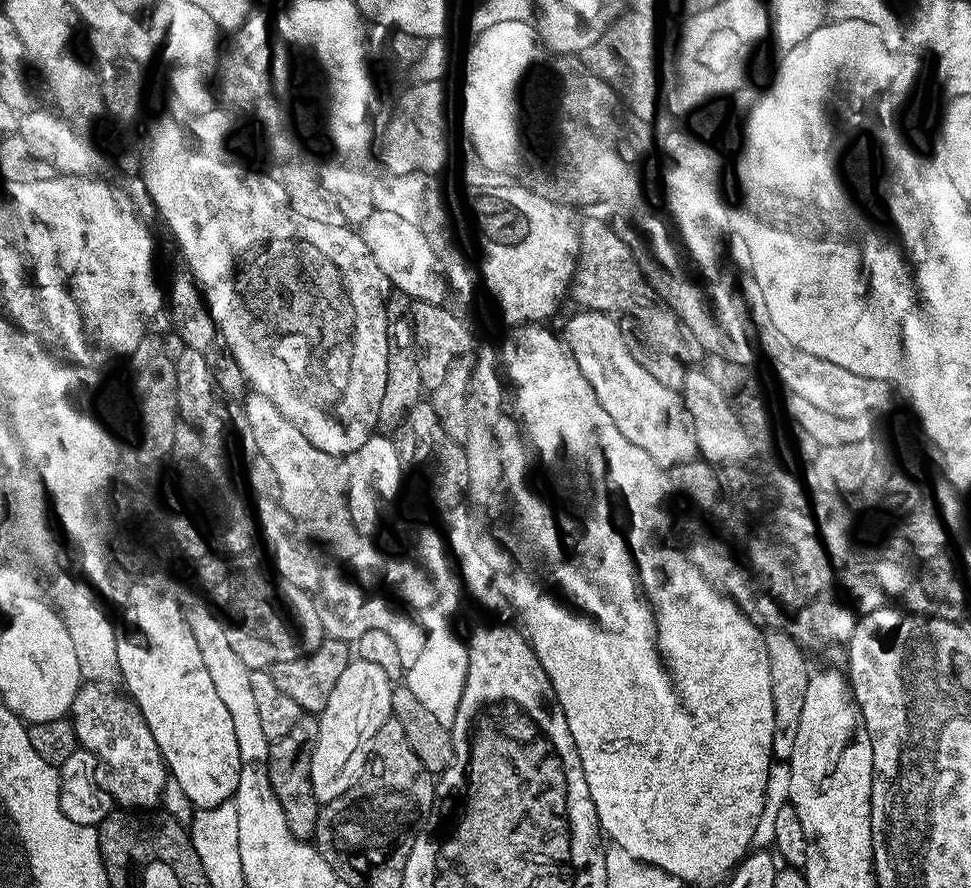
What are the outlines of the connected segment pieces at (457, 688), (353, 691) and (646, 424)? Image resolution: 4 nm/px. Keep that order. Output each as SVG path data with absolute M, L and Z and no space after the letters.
M441 598L419 613L418 623L424 632L422 648L407 665L406 686L414 698L426 708L438 723L451 725L460 695L464 689L464 669L468 667L468 649L465 641L452 629L452 615L456 604L449 598Z
M355 658L349 659L342 674L338 674L330 698L326 698L324 709L318 713L320 725L315 725L312 756L308 759L310 786L317 805L329 804L346 791L356 755L389 723L393 685L384 676L385 669Z
M591 310L577 313L577 316L569 318L563 335L611 423L615 429L617 426L619 435L630 437L665 466L679 466L697 459L700 439L684 405L683 395L675 388L662 386L662 382L656 381L650 370L634 358L632 344L624 337L623 327L615 315Z

